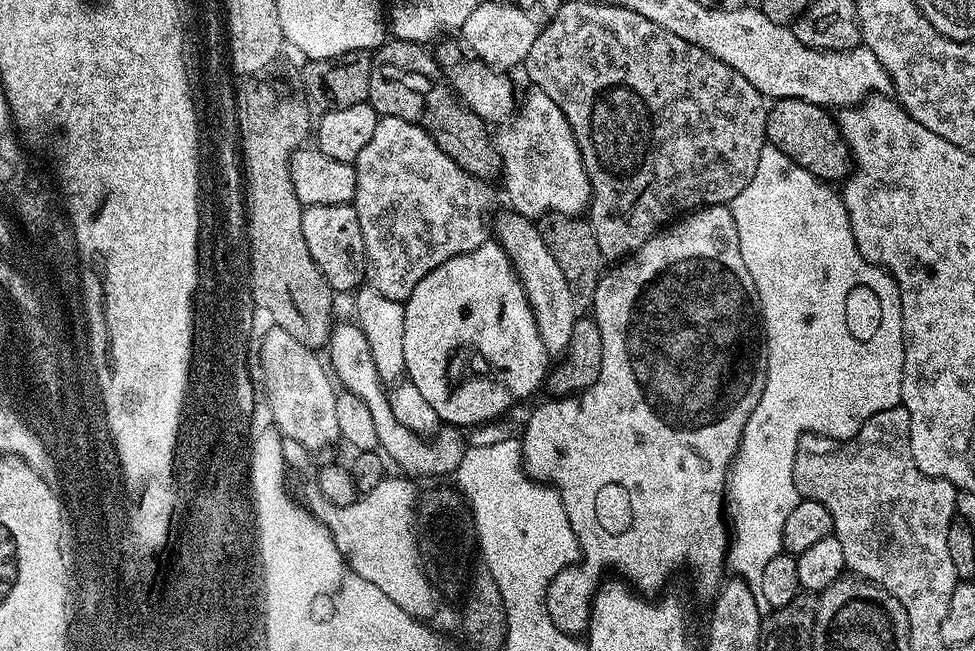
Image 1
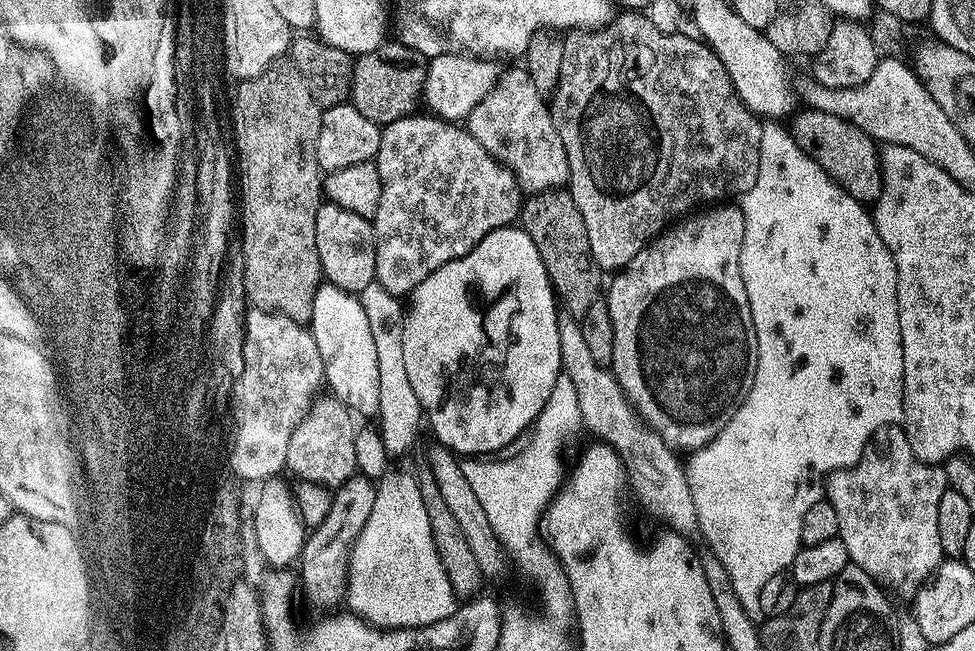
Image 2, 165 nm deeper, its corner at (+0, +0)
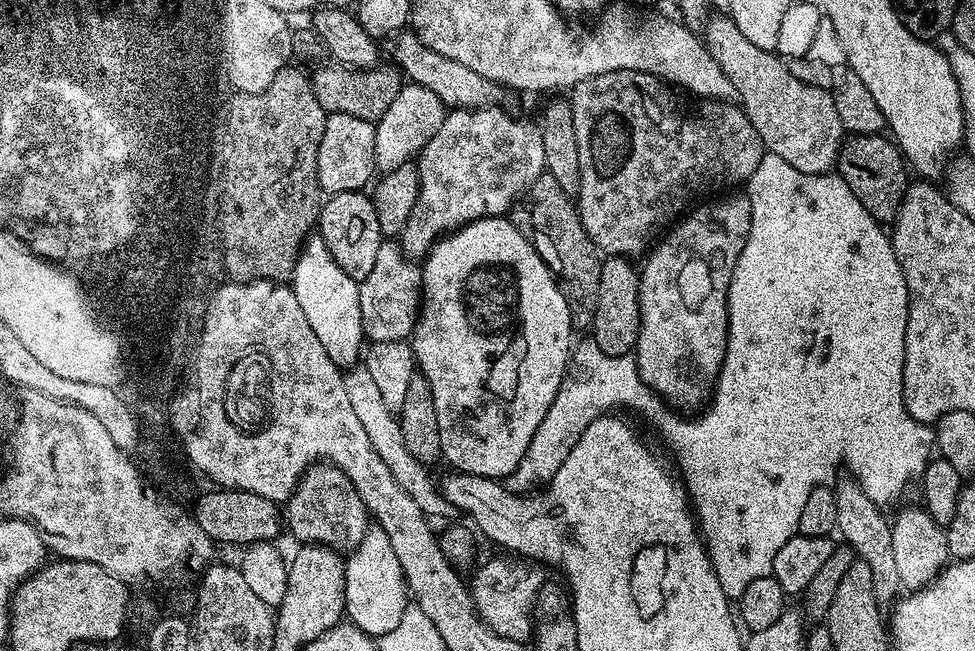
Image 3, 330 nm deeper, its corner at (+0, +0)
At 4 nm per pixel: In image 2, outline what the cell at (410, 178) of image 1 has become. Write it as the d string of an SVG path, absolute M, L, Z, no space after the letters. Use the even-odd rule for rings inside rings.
M431 114L420 115L400 116L394 122L383 125L378 154L375 159L383 184L382 202L378 204L378 214L374 221L376 230L376 282L381 283L390 295L397 298L407 297L422 282L426 282L426 278L430 278L430 274L434 274L434 270L446 266L446 262L454 262L465 256L470 250L474 250L474 246L478 246L478 242L482 242L482 238L486 238L486 234L511 225L519 217L522 203L522 189L519 181L516 180L515 173L507 166L502 166L501 161L494 159L486 150L486 146L482 146L482 142L478 142L478 138L469 134L467 127L451 120L442 120Z

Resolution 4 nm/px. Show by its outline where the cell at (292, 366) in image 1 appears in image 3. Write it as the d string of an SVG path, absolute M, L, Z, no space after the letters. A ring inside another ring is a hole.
M317 462L312 465L311 468L308 469L307 472L304 473L303 476L300 477L300 482L296 486L296 491L293 492L290 499L286 502L286 508L288 508L288 524L286 520L286 528L290 531L292 531L292 536L299 542L301 545L306 544L325 544L328 548L333 548L334 551L339 552L341 554L348 554L351 553L360 543L362 542L362 538L366 534L366 530L370 526L370 517L368 515L368 509L365 508L364 503L362 502L360 496L356 491L354 490L354 486L350 481L348 481L348 475L345 474L342 469L336 467L334 464L330 464L327 462Z

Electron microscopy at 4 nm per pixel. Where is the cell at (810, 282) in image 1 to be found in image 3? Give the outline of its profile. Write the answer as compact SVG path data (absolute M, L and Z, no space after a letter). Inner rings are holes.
M765 151L762 162L758 162L758 170L754 170L754 174L748 179L746 185L746 195L748 201L752 204L752 213L750 214L750 234L746 238L746 246L742 246L742 254L738 254L738 262L732 271L730 278L730 286L728 287L728 345L726 346L726 358L724 365L720 371L720 376L716 380L714 389L714 399L696 416L693 420L687 420L687 415L677 414L671 405L663 400L660 395L650 386L646 386L640 377L640 371L636 365L635 355L627 356L611 356L610 354L602 354L602 350L598 350L595 340L585 338L584 341L577 343L570 353L570 367L564 377L564 384L558 390L558 394L554 398L554 402L550 402L550 412L546 418L542 418L542 423L538 425L538 430L534 430L534 438L530 438L530 446L526 446L526 454L522 454L522 462L518 462L518 466L506 478L506 487L509 492L517 494L532 494L537 490L543 489L551 484L554 474L558 474L558 466L562 466L562 462L566 462L566 454L570 454L570 450L578 442L578 438L586 430L586 426L590 426L590 422L594 422L598 417L611 413L616 410L619 404L626 404L630 408L637 408L654 427L660 431L660 436L664 440L668 440L668 444L672 447L672 452L676 455L676 460L680 463L679 475L682 477L684 486L688 489L688 494L691 503L694 505L695 515L698 517L699 527L702 529L704 546L708 550L708 556L712 559L714 570L718 574L718 586L722 586L722 594L726 594L726 598L730 602L739 601L741 594L746 590L746 586L750 586L750 582L754 582L754 578L762 578L763 576L771 576L772 567L774 566L774 556L778 554L778 550L782 550L782 546L786 546L786 542L790 542L792 536L798 533L798 518L802 515L802 505L806 503L806 498L810 498L810 490L821 486L828 486L837 479L836 471L840 468L840 463L845 460L848 463L848 468L851 475L857 482L866 490L866 494L870 494L870 498L878 505L889 506L904 492L904 487L911 482L912 479L919 477L928 461L933 459L934 445L936 443L935 431L929 425L918 422L906 410L906 402L904 401L904 359L906 358L906 320L908 318L908 291L906 290L906 278L902 274L902 266L898 262L898 258L892 249L892 242L887 231L882 229L881 221L875 220L873 216L866 210L866 206L862 206L862 202L858 202L858 198L854 198L854 190L850 190L848 183L843 180L838 174L802 174L802 170L794 170L794 166L790 166L790 162L786 162L782 158L778 158L778 154L770 151Z

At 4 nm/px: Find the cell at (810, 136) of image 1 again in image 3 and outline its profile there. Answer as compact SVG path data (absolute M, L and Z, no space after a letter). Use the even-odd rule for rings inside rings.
M887 135L848 136L840 146L838 175L854 190L854 198L866 206L875 220L895 221L910 183L908 172L910 168L903 152Z

